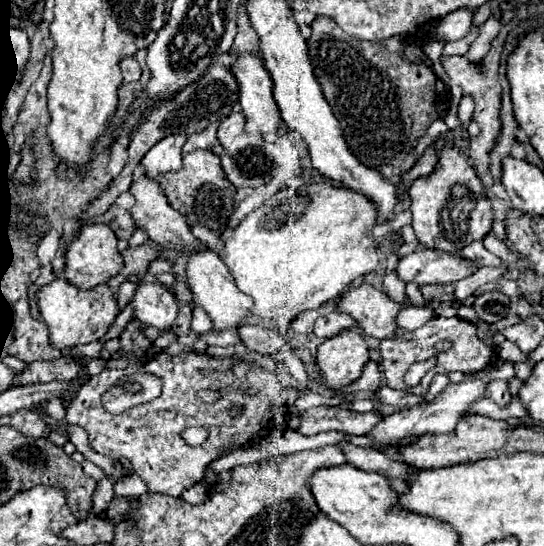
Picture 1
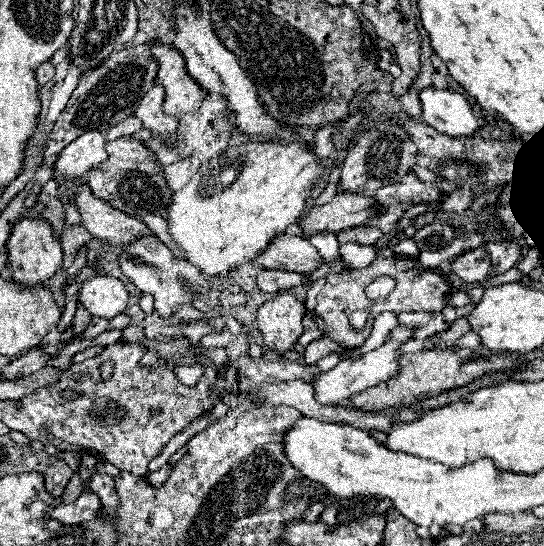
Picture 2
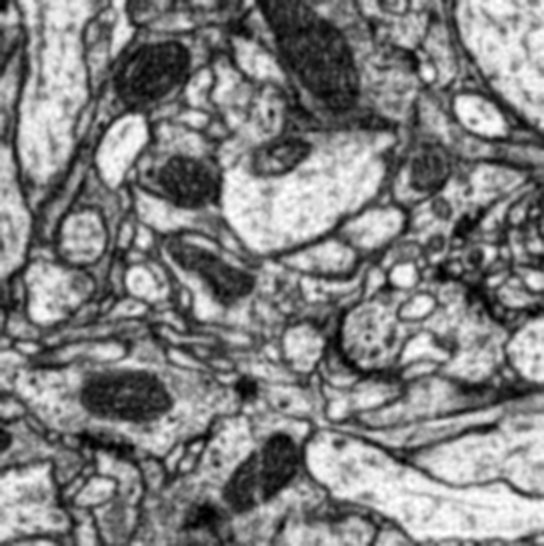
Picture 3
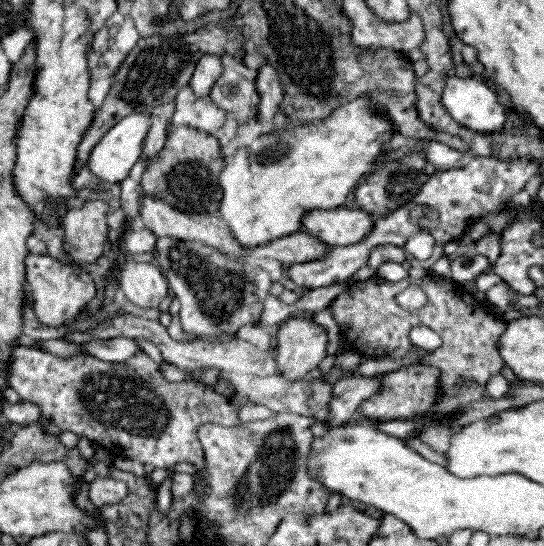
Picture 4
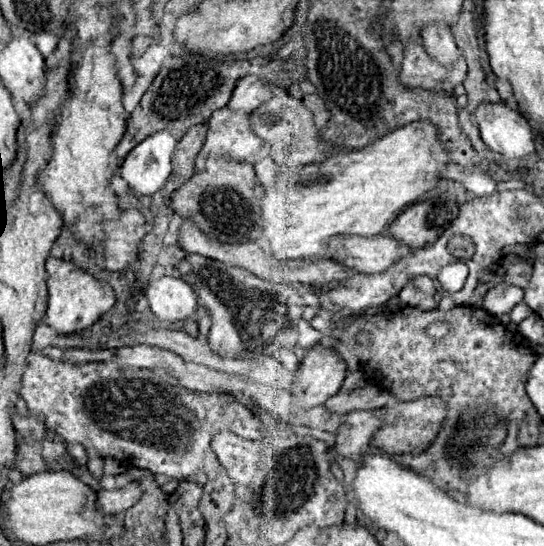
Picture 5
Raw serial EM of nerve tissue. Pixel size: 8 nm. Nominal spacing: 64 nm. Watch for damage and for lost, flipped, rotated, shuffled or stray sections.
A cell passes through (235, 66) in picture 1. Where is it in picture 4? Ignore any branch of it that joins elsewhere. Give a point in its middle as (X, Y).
(237, 90)

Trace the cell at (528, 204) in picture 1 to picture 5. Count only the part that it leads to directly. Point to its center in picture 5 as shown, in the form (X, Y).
(541, 31)

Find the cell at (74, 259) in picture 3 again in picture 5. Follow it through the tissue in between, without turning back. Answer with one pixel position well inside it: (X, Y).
(123, 240)

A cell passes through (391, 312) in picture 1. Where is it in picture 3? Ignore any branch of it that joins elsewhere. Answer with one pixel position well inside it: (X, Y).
(326, 256)

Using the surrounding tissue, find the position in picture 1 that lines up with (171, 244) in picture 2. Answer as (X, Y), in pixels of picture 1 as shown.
(237, 268)

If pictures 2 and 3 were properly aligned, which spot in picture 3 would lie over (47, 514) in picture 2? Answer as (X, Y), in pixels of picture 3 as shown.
(47, 506)

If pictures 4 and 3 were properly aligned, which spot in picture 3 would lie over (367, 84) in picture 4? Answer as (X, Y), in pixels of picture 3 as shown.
(382, 85)

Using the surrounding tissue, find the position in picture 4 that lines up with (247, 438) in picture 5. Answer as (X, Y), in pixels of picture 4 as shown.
(227, 425)

